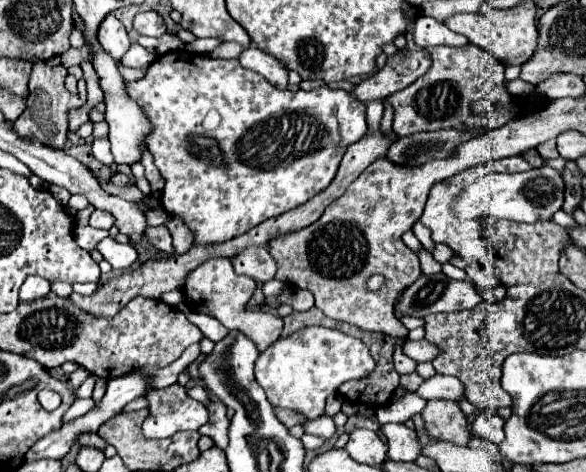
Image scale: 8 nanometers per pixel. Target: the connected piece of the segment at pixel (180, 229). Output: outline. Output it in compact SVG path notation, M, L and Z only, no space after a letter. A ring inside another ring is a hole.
M168 217L166 221L166 227L170 229L170 235L172 235L172 245L174 245L174 253L164 253L164 251L158 251L158 257L156 259L168 259L172 255L180 255L180 253L186 253L192 245L190 241L190 229L186 229L186 225L176 219L176 217Z

